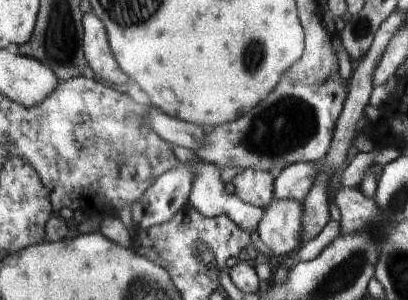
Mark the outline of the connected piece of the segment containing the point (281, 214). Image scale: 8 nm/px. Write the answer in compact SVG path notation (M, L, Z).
M273 198L263 207L256 232L276 256L290 254L301 243L303 212L302 202L292 199Z

